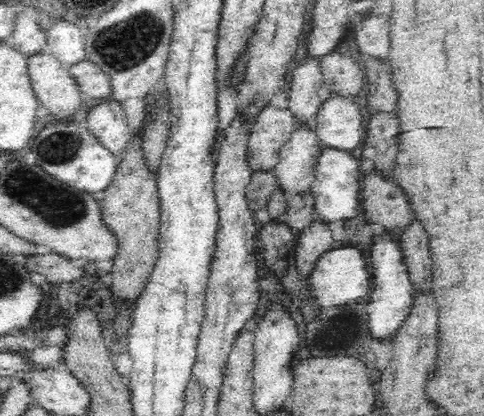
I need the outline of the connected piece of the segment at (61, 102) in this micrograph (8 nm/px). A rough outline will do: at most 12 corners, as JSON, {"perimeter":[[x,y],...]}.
{"perimeter":[[52,54],[28,58],[39,101],[71,117],[80,85]]}

